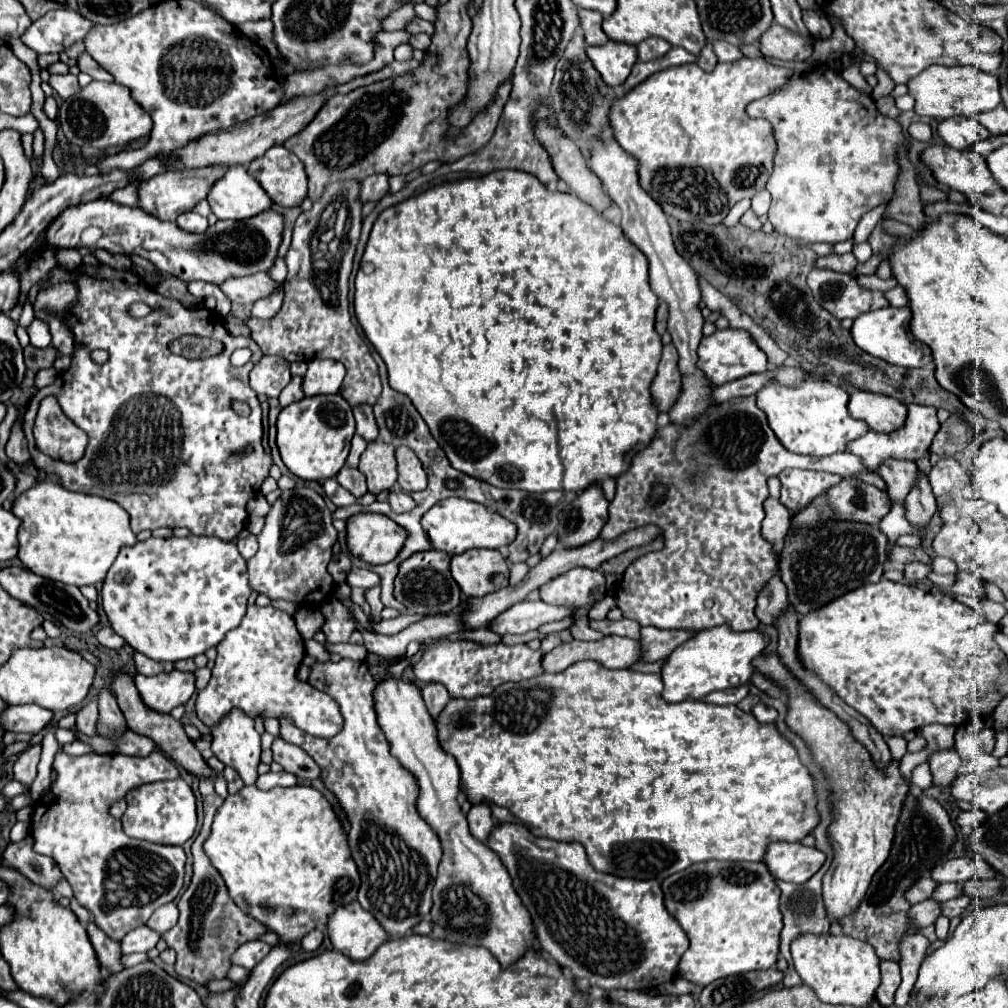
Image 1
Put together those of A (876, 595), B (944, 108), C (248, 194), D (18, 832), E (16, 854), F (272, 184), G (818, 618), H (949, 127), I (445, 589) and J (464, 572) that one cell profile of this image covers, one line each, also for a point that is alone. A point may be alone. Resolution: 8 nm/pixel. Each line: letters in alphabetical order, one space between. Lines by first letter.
A G
B
C
D
E
F
H
I
J

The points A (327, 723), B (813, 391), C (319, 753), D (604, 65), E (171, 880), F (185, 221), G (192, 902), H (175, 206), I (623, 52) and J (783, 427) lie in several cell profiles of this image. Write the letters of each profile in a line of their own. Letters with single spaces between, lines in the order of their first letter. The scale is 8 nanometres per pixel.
A
B J
C
D I
E
F
G
H

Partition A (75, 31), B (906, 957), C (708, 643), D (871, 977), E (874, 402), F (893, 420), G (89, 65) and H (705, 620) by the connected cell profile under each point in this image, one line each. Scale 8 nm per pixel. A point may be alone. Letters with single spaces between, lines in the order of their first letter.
A
B
C
D
E F
G
H

